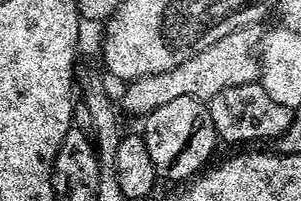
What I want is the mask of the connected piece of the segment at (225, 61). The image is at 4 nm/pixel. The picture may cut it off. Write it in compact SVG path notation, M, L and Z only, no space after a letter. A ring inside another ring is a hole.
M237 30L226 34L218 42L206 46L206 50L188 56L183 62L161 72L146 72L136 77L127 85L124 97L118 100L119 107L125 108L132 116L143 118L158 106L166 102L174 102L174 98L194 96L211 98L239 86L257 83L260 74L260 64L254 53L253 42L249 33ZM252 42L252 48L250 46Z

